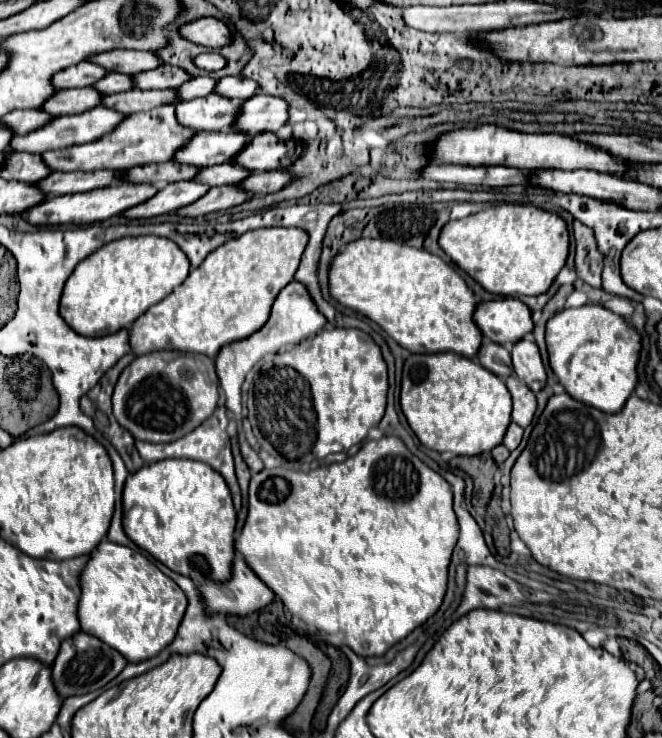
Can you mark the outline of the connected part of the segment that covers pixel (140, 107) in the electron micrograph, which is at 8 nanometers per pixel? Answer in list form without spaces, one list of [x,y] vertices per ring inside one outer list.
[[[131,90],[131,92],[119,92],[109,94],[103,98],[103,106],[113,108],[123,114],[135,114],[135,112],[147,112],[151,108],[179,104],[177,90]]]

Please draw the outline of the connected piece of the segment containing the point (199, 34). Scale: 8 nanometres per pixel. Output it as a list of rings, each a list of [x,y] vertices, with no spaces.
[[[201,18],[197,22],[191,22],[181,28],[181,34],[195,44],[209,46],[215,50],[229,46],[233,42],[233,34],[229,26],[219,18]]]

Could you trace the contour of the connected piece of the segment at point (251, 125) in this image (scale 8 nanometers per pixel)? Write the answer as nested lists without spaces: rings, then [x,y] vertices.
[[[255,94],[251,100],[243,102],[243,114],[239,116],[235,128],[257,136],[259,132],[277,132],[289,122],[289,104],[283,98],[269,94]]]

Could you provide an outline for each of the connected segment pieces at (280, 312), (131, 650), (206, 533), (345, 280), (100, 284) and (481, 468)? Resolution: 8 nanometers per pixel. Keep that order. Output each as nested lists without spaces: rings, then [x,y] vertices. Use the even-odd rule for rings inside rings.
[[[293,280],[291,284],[287,284],[283,288],[283,292],[279,292],[273,308],[271,308],[271,316],[269,320],[265,322],[265,326],[251,334],[249,338],[245,340],[239,340],[239,342],[233,342],[233,344],[227,344],[219,356],[215,358],[215,368],[217,368],[217,376],[219,376],[219,386],[221,390],[225,392],[225,406],[237,416],[241,418],[241,386],[245,382],[245,376],[249,374],[249,370],[269,352],[277,352],[281,346],[285,344],[299,344],[301,340],[317,334],[323,326],[327,324],[327,318],[319,312],[319,308],[315,308],[313,300],[311,300],[311,294],[307,290],[305,284]]]
[[[103,540],[81,574],[81,630],[119,650],[129,662],[149,660],[171,644],[185,610],[185,592],[147,556],[127,546]]]
[[[161,460],[131,474],[123,490],[125,534],[173,572],[197,584],[231,578],[237,510],[227,482],[203,462]]]
[[[359,238],[339,252],[329,272],[331,296],[387,330],[413,354],[455,352],[475,358],[483,334],[473,320],[479,300],[469,284],[439,256],[391,240]]]
[[[129,236],[113,240],[99,250],[95,250],[91,256],[87,256],[75,272],[65,282],[63,298],[61,298],[61,316],[65,322],[83,336],[109,336],[115,334],[121,328],[129,328],[141,314],[145,314],[153,304],[161,302],[167,294],[175,290],[175,286],[183,284],[183,280],[189,276],[191,262],[179,246],[161,236]]]
[[[489,452],[481,454],[481,456],[473,456],[473,458],[455,458],[455,464],[457,468],[465,470],[473,482],[475,482],[475,506],[477,508],[487,508],[489,500],[491,500],[491,494],[493,494],[493,476],[497,472],[497,464],[495,460],[491,458]]]

